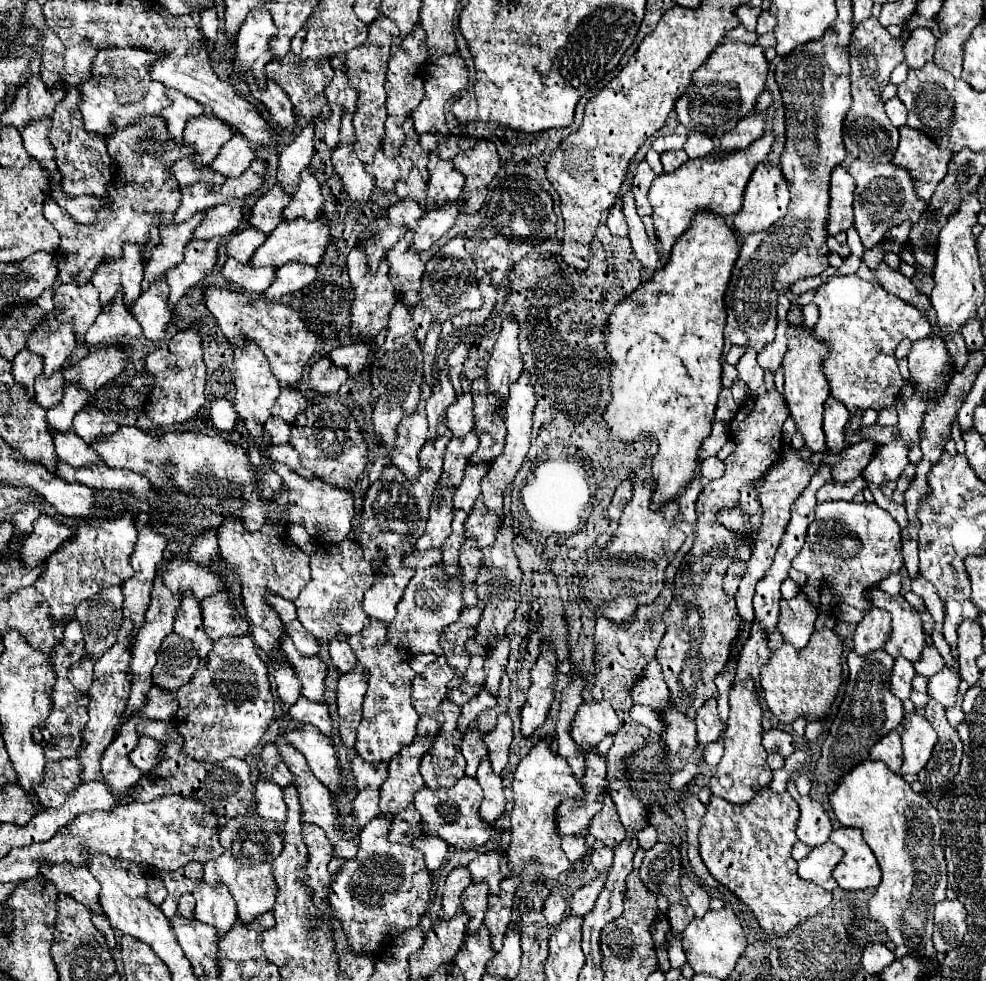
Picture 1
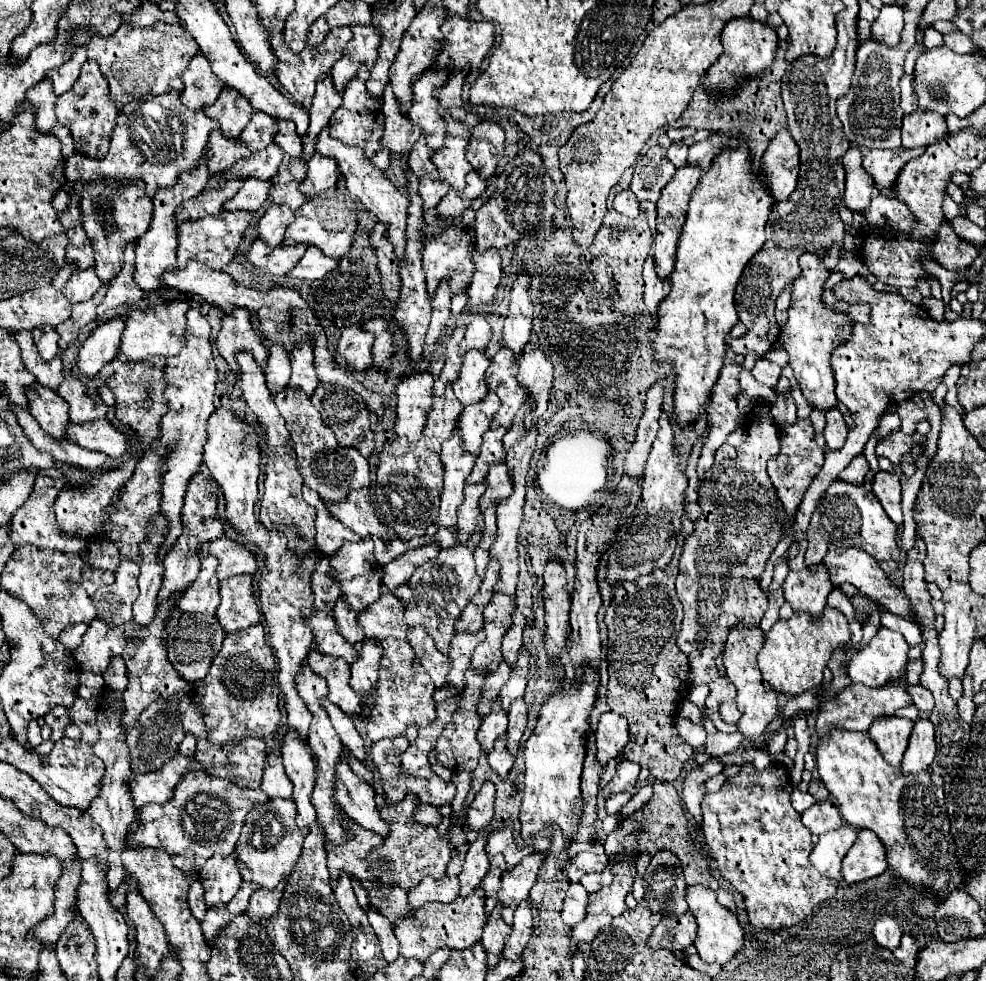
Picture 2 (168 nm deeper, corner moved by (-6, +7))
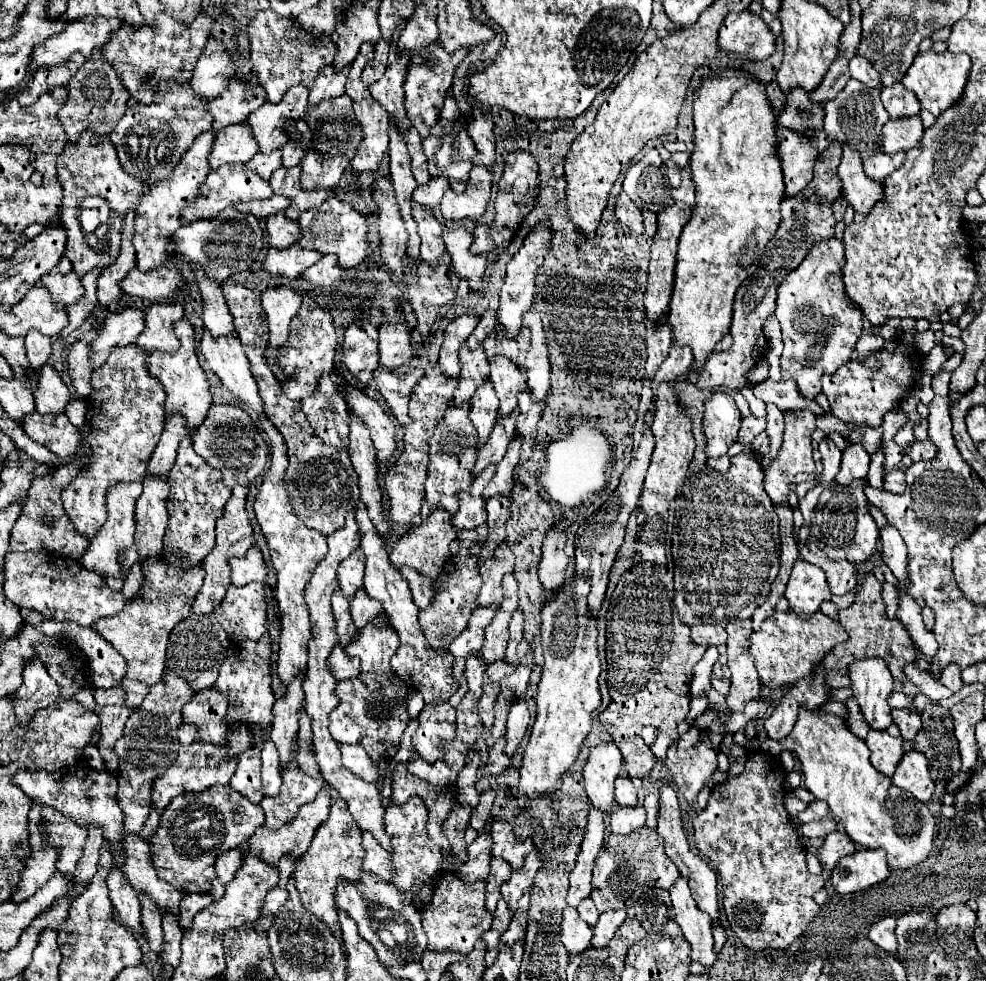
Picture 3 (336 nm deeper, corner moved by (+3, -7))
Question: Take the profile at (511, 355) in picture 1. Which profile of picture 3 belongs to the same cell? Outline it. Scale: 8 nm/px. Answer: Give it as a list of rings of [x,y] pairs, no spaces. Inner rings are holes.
[[[540,222],[534,226],[534,230],[524,238],[522,248],[512,256],[512,260],[508,262],[508,272],[500,290],[500,308],[498,308],[498,322],[500,326],[506,330],[508,336],[516,336],[520,332],[522,326],[522,316],[524,310],[528,310],[532,306],[532,294],[534,294],[534,276],[536,270],[540,268],[540,264],[544,262],[544,256],[548,254],[550,248],[550,228],[548,224]]]

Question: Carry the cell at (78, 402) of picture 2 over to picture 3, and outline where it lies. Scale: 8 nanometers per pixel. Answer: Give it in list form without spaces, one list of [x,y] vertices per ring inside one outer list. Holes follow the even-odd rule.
[[[44,366],[40,370],[40,388],[34,392],[36,410],[40,414],[64,414],[72,394],[68,386],[62,382],[60,374],[52,366]]]

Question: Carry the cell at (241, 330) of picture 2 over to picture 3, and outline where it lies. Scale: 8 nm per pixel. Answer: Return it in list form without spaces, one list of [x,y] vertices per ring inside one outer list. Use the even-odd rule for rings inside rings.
[[[194,268],[194,272],[196,272],[196,282],[198,282],[198,288],[202,294],[202,302],[204,302],[204,312],[202,312],[204,326],[210,330],[210,334],[214,338],[236,334],[232,314],[226,306],[220,284],[210,280],[200,268]]]

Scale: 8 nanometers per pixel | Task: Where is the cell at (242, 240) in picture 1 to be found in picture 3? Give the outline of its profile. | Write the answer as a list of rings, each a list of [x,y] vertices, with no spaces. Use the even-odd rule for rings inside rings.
[[[276,212],[266,218],[266,234],[272,248],[284,250],[300,238],[300,226],[296,220],[288,220],[284,212]]]

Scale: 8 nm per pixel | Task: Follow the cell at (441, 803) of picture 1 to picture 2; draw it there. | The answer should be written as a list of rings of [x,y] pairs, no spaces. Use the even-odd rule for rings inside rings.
[[[485,782],[481,792],[475,796],[467,810],[467,824],[473,830],[485,828],[493,818],[493,800],[495,800],[495,784]]]

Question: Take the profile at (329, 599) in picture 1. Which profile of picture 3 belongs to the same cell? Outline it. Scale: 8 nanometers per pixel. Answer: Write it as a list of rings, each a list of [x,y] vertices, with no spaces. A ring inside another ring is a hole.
[[[354,550],[352,556],[342,560],[340,566],[338,566],[338,576],[336,578],[338,578],[338,584],[344,592],[344,598],[348,598],[348,602],[352,602],[356,592],[364,590],[364,586],[362,586],[364,554],[360,550]]]

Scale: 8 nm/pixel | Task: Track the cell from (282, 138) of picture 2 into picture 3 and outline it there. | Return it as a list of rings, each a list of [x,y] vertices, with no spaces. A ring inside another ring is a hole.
[[[286,142],[282,148],[282,166],[284,168],[294,168],[300,164],[300,160],[304,158],[304,148],[298,144],[298,142]]]

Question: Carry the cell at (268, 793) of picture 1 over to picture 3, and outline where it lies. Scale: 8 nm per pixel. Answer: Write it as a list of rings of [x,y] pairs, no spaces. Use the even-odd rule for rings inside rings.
[[[272,740],[262,744],[262,790],[264,796],[280,792],[280,758]]]

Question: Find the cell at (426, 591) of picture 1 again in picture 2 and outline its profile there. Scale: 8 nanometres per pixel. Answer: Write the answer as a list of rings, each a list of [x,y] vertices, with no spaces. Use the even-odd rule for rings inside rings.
[[[477,528],[466,544],[459,544],[453,548],[443,548],[437,558],[425,562],[409,580],[409,588],[413,594],[419,594],[417,602],[405,608],[407,626],[425,626],[429,636],[435,640],[439,652],[449,652],[449,642],[455,634],[455,622],[459,620],[465,604],[479,592],[481,578],[475,572],[474,550],[480,542],[482,529]]]

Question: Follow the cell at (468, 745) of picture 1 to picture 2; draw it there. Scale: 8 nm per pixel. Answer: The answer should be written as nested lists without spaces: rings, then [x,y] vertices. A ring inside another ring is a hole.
[[[499,706],[497,710],[493,710],[489,716],[483,718],[483,724],[479,728],[479,744],[485,752],[489,752],[493,748],[493,742],[499,736],[505,736],[507,732],[507,712]]]

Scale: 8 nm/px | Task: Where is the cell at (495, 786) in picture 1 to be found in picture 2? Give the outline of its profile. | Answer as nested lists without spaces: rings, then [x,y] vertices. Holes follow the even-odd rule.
[[[505,736],[497,738],[493,750],[489,752],[489,766],[491,766],[501,778],[507,778],[507,776],[509,776],[509,770],[511,770],[511,766],[513,766],[513,762],[515,762],[515,756],[507,752],[507,740],[505,740]]]

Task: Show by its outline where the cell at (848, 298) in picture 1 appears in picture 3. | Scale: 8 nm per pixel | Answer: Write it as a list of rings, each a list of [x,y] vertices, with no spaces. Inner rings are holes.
[[[886,340],[882,350],[872,352],[876,360],[880,360],[880,368],[868,368],[862,358],[850,360],[840,366],[834,374],[824,374],[822,378],[822,392],[828,396],[830,412],[840,418],[846,426],[850,424],[866,424],[866,426],[880,426],[886,412],[896,410],[900,402],[916,388],[922,376],[920,356],[916,354],[914,346],[906,344],[904,340]]]

